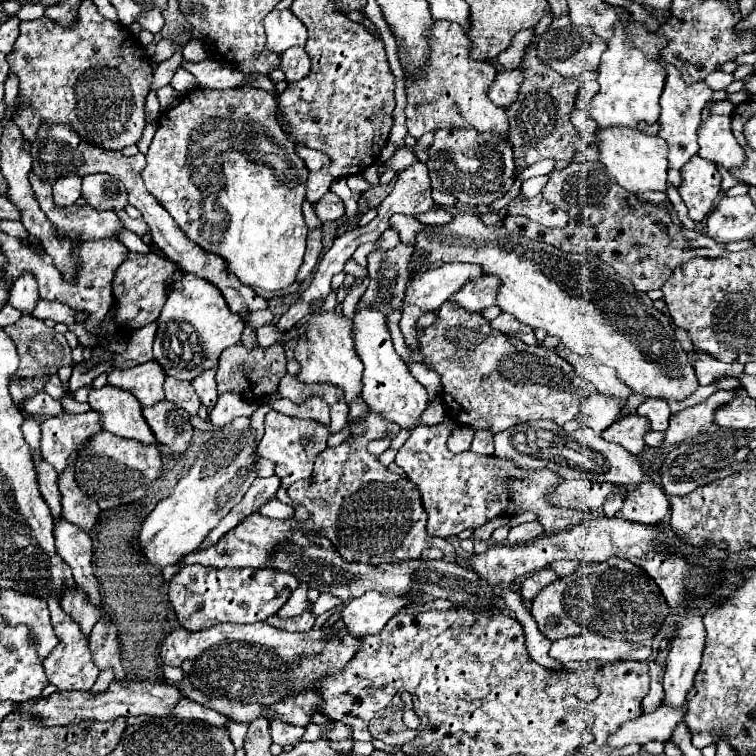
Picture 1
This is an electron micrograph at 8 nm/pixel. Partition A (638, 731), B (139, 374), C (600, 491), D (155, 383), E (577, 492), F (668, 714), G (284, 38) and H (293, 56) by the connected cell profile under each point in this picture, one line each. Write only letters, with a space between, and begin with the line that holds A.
A F
B D
C E
G
H

